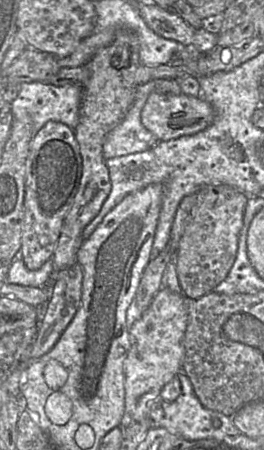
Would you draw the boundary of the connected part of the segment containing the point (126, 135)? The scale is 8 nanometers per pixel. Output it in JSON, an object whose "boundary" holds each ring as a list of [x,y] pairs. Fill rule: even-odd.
{"boundary":[[[156,79],[139,85],[136,88],[134,102],[126,116],[108,133],[104,141],[105,160],[148,150],[158,142],[141,122],[142,109],[153,92],[179,95],[181,89],[176,79]]]}

